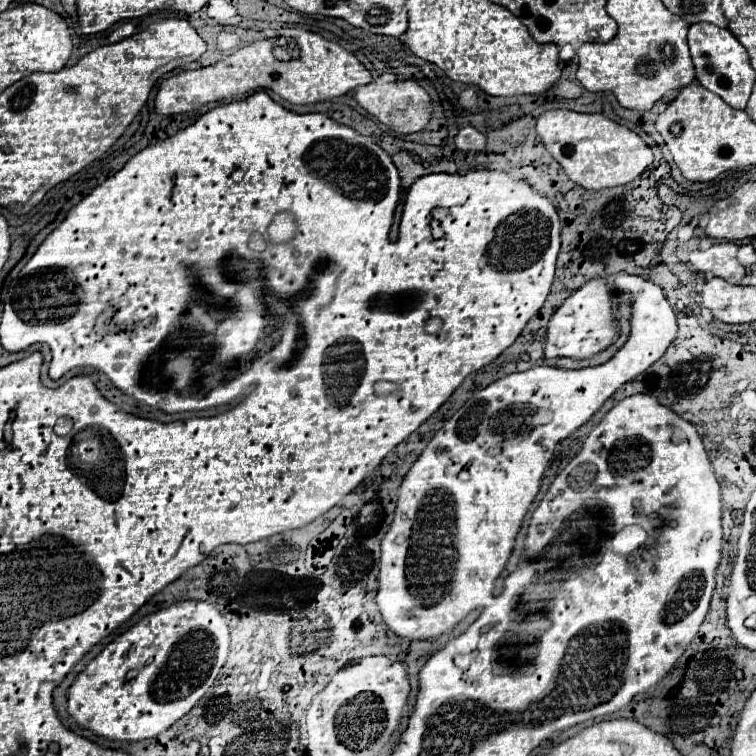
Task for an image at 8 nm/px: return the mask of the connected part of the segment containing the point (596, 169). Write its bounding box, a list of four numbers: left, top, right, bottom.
[536,109,654,191]

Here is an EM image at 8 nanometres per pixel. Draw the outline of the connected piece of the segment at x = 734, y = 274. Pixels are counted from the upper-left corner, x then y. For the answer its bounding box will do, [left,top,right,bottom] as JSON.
[690,243,744,285]

